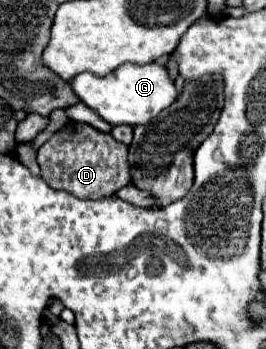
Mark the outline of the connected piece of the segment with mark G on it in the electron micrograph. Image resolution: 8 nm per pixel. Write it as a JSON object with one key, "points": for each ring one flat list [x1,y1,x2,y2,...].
{"points":[[160,61,148,65,124,63,124,67,118,67,116,71,112,71,112,75,104,77,80,73,72,79,72,89,82,103,94,109,110,125,130,125,130,127,148,123,162,109,170,107,178,97,174,81,170,79,166,65]]}

